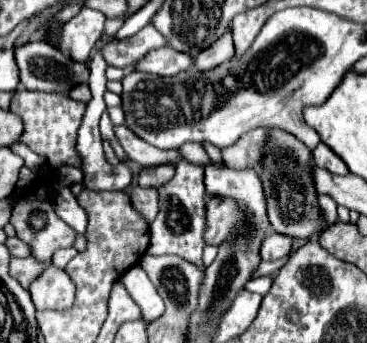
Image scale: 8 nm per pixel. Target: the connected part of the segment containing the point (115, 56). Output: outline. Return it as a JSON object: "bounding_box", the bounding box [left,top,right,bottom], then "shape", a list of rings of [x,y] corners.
{"bounding_box":[101,25,167,69],"shape":[[[147,25],[139,33],[135,33],[133,37],[111,39],[111,41],[103,43],[101,51],[103,51],[103,57],[107,59],[109,65],[121,67],[121,69],[125,69],[125,67],[129,69],[147,51],[159,49],[163,45],[167,45],[165,37],[159,31],[155,31],[153,25]]]}

